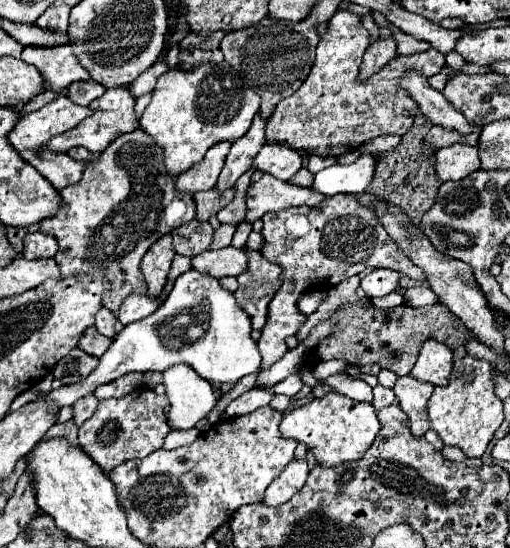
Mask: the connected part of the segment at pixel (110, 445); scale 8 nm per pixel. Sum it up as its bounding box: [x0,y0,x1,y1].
[79,387,171,473]

